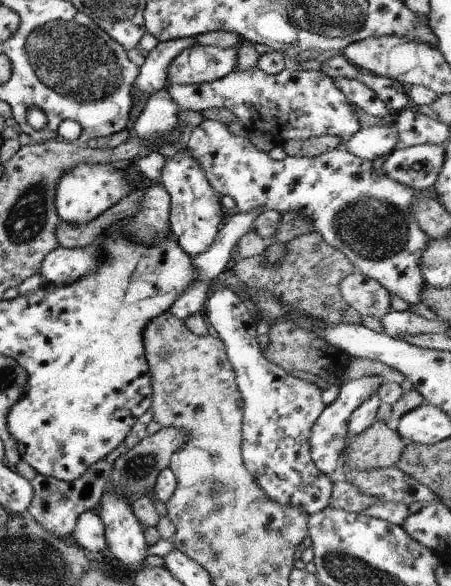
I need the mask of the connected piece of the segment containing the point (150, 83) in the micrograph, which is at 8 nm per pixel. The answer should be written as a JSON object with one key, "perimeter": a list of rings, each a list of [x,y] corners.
{"perimeter":[[[192,37],[179,38],[164,42],[157,42],[156,46],[147,54],[143,64],[138,69],[138,76],[134,80],[136,87],[136,96],[134,101],[137,101],[140,96],[150,96],[156,90],[166,87],[166,70],[174,56],[178,56],[184,48],[190,48],[194,45]]]}

